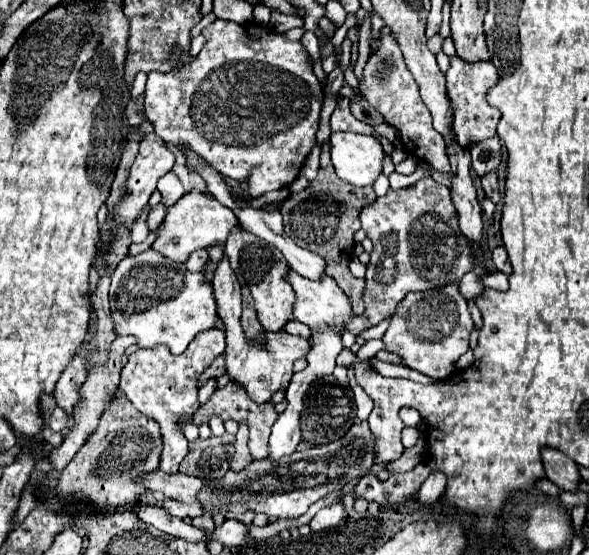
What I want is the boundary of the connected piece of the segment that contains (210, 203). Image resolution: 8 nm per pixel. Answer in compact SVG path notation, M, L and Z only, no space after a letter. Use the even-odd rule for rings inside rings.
M199 191L185 193L165 215L163 223L159 225L159 237L153 243L153 249L159 251L163 257L175 261L175 263L185 263L191 251L195 249L205 249L215 243L225 243L227 235L231 229L237 225L237 219L231 209L223 207L217 203L213 195L205 195Z

